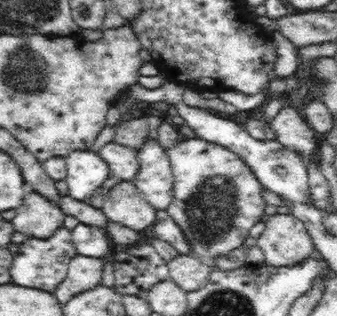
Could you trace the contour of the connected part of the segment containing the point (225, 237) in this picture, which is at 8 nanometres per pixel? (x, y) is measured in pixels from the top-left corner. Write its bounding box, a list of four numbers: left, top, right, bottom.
[166,138,269,258]

